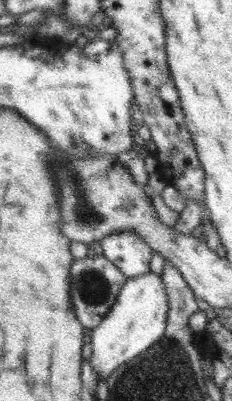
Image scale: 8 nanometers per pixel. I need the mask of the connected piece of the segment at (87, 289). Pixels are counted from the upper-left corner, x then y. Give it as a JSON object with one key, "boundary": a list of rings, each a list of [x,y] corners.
{"boundary":[[[103,255],[95,258],[75,259],[70,266],[69,295],[72,309],[79,322],[86,328],[94,329],[115,304],[123,284],[128,278]]]}

